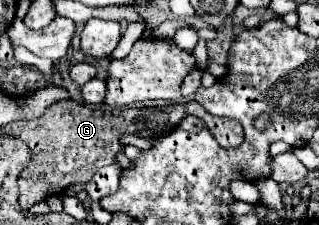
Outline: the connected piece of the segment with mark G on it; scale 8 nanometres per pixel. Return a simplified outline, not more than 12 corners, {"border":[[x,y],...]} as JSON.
{"border":[[70,99],[20,123],[30,209],[114,163],[118,133],[154,139],[186,115],[224,148],[238,121],[196,101],[120,111]]}

